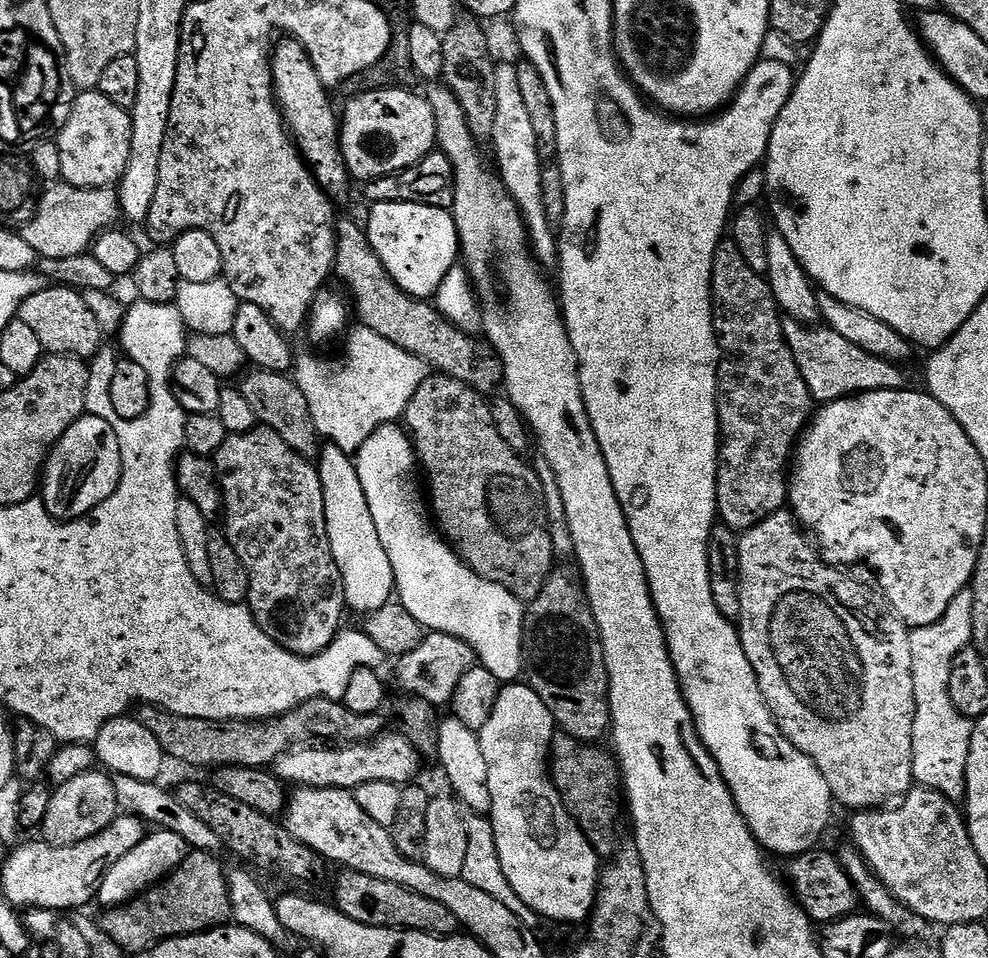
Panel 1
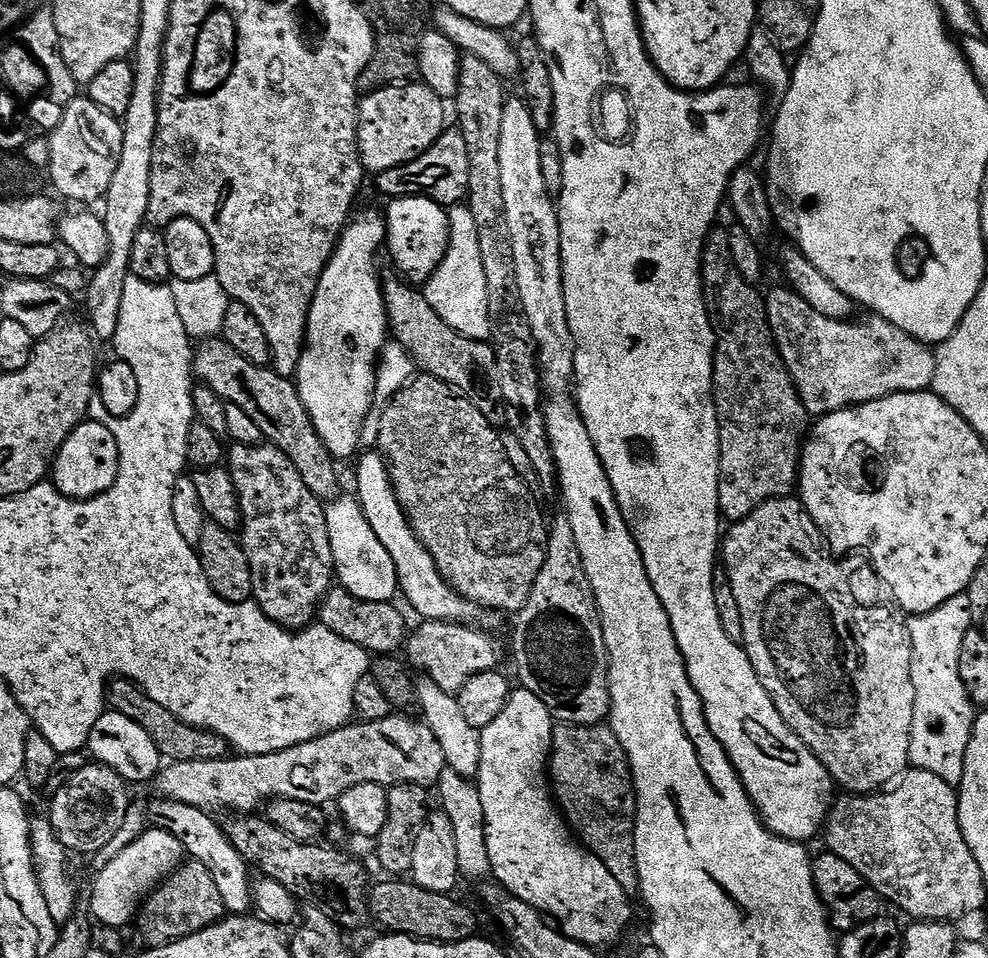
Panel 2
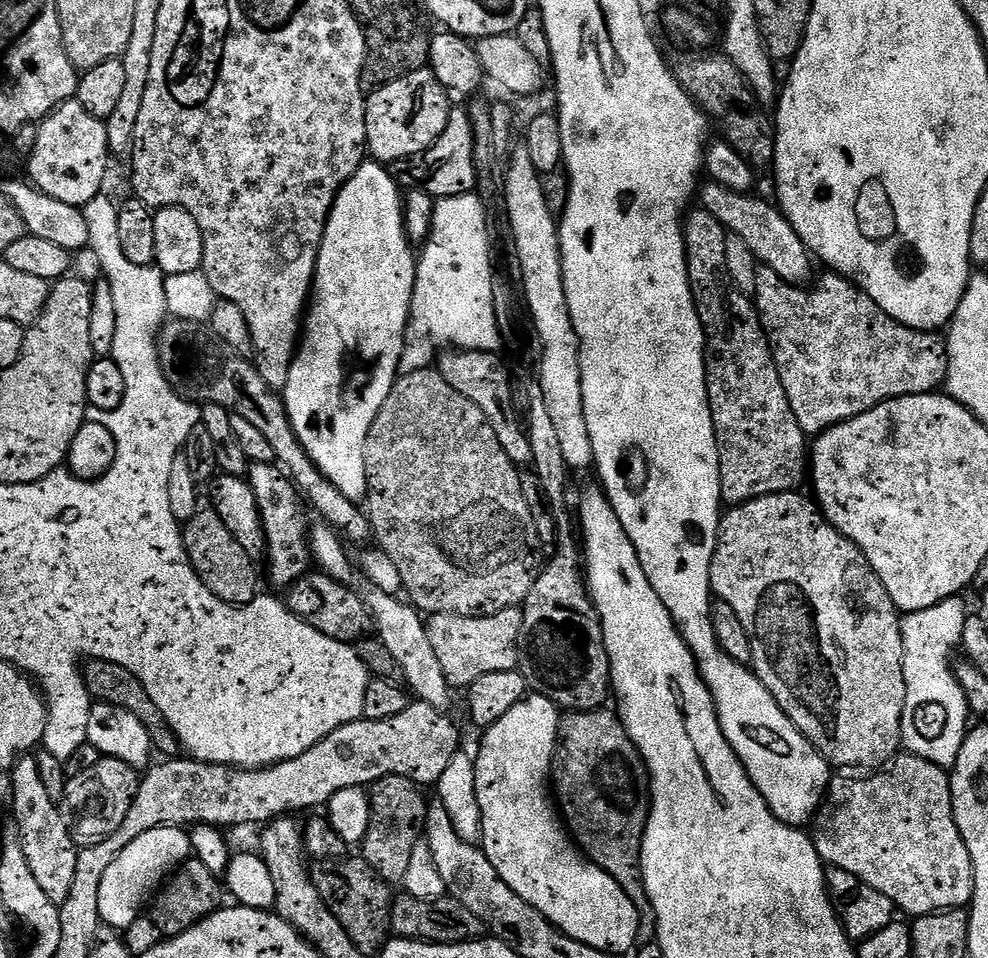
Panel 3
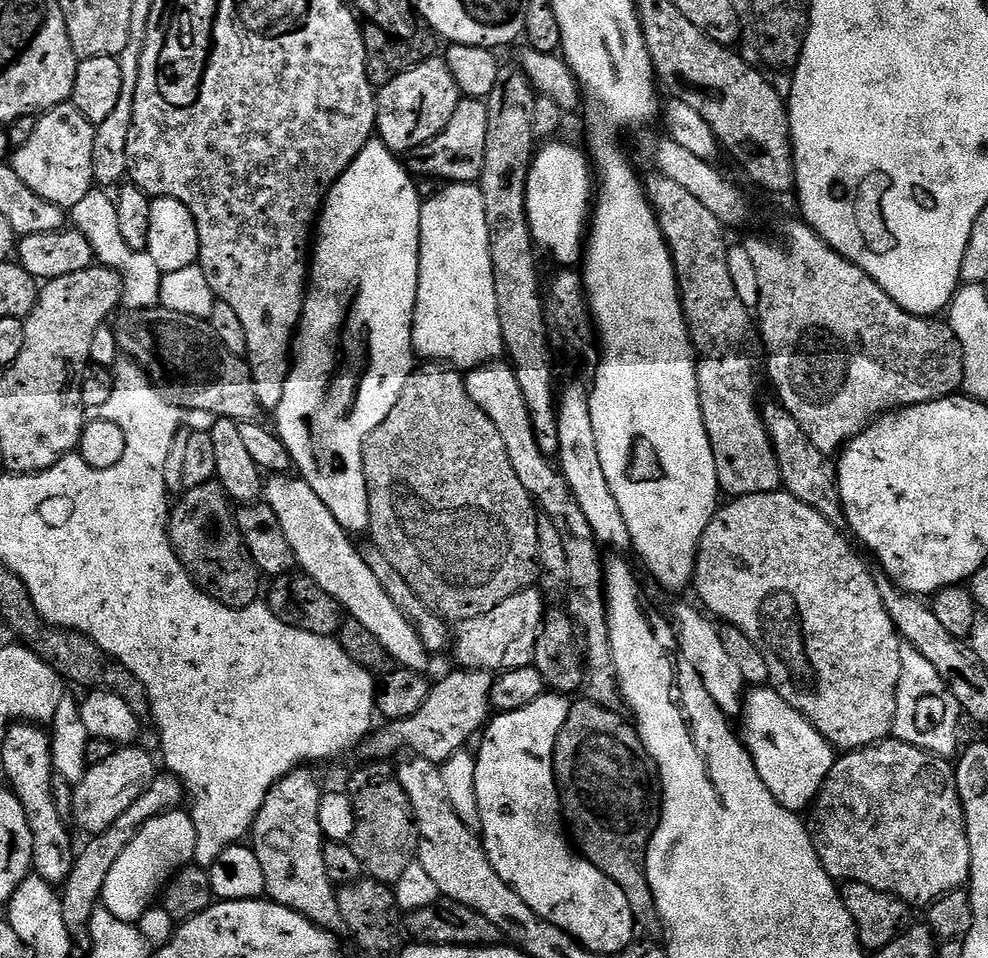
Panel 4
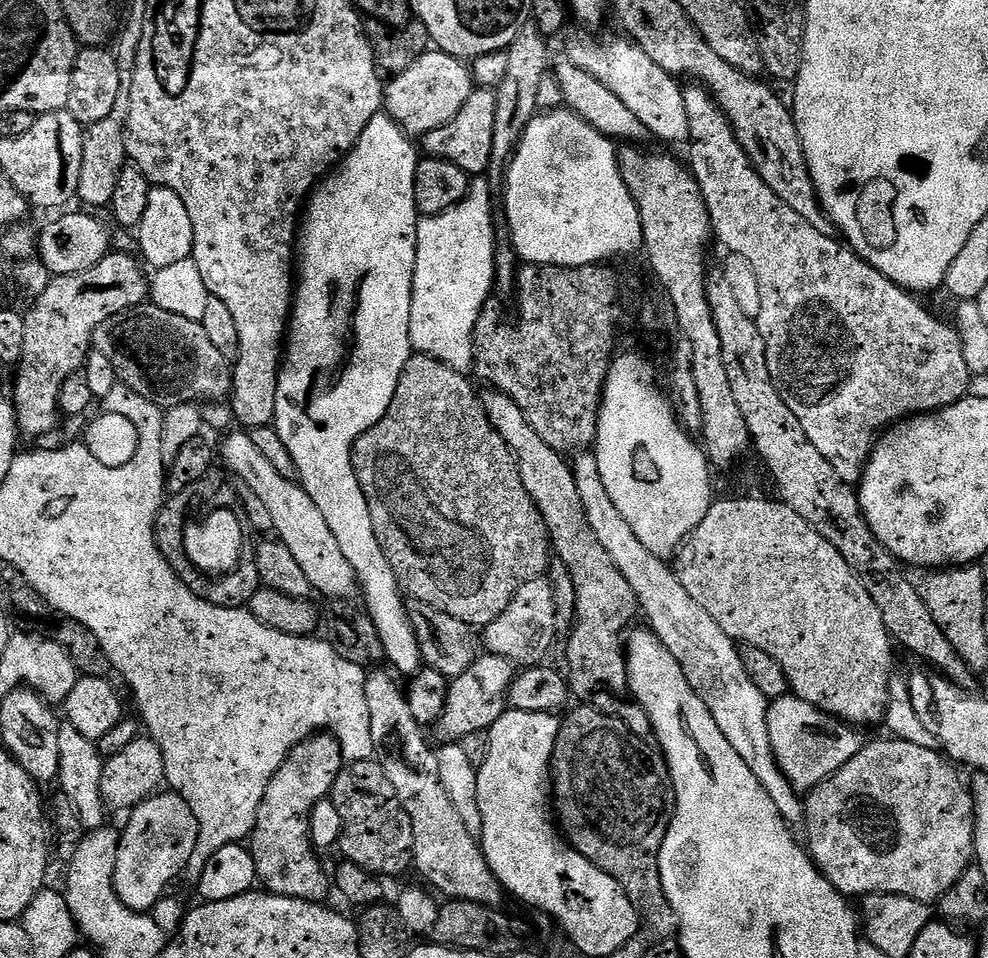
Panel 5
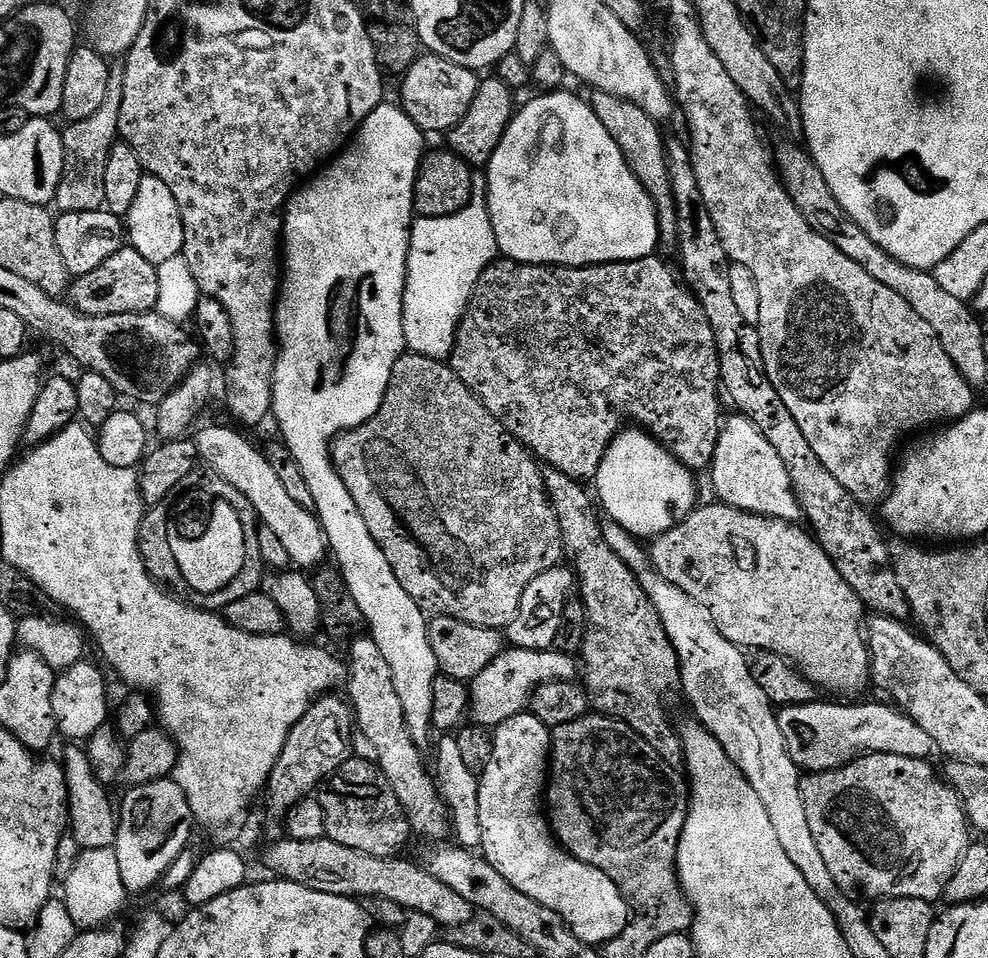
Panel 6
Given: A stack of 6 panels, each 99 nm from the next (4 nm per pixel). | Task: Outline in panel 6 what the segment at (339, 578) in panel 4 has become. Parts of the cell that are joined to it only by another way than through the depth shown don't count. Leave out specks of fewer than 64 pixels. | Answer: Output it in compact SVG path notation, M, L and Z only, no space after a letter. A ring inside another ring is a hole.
M212 424L198 432L194 439L201 461L246 497L248 508L256 511L261 516L259 519L262 523L270 526L274 534L278 534L282 546L286 546L289 561L300 570L312 570L323 565L324 555L327 557L330 552L328 540L324 537L324 528L309 509L298 506L298 502L290 498L290 493L283 488L278 474L274 474L274 466L270 466L263 451L259 447L255 448L243 436L243 431L235 432L220 424Z

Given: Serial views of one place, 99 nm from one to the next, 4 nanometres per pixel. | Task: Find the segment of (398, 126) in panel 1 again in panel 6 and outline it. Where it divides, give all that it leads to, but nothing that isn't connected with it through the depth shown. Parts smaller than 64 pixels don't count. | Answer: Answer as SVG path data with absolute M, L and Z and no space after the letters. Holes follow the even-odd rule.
M424 54L419 60L413 60L410 70L404 73L398 103L421 132L447 134L466 118L466 110L470 110L470 102L474 102L480 82L481 77L473 69L458 66L441 56Z

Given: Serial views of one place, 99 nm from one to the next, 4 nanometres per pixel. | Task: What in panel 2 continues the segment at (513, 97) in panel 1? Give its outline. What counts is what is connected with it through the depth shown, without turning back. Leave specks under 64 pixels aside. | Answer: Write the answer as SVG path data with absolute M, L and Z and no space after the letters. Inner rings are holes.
M505 99L502 110L502 138L500 139L502 195L506 201L506 223L510 225L510 238L514 245L518 287L522 294L522 306L528 319L528 325L540 351L540 374L543 387L549 393L564 394L574 384L576 347L574 346L574 334L570 334L570 322L566 318L566 294L562 282L562 238L556 213L557 201L549 196L546 181L542 179L541 139L541 132L534 126L532 109L524 103L523 99Z

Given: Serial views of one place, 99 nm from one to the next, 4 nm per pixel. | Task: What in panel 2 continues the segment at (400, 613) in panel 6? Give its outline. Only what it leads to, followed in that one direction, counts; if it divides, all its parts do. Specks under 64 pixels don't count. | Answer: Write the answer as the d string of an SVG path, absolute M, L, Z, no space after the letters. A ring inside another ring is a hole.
M364 212L358 216L340 235L340 243L336 245L318 282L318 290L308 311L308 335L304 341L304 353L294 377L296 389L300 391L302 402L314 422L314 430L318 430L330 454L340 462L350 459L352 455L355 457L356 448L361 447L360 431L369 419L368 411L376 400L376 373L386 348L384 343L390 340L382 280L379 275L375 276L376 255L382 252L382 245L386 240L384 216L376 212Z

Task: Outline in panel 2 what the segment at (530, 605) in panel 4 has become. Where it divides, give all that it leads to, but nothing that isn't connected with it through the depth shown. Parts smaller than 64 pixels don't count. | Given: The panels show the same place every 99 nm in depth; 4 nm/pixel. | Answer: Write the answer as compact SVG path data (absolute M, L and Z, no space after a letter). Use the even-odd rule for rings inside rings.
M424 620L411 629L406 641L406 660L417 673L433 680L442 690L459 694L462 686L474 674L493 671L496 664L496 644L484 632L455 620Z

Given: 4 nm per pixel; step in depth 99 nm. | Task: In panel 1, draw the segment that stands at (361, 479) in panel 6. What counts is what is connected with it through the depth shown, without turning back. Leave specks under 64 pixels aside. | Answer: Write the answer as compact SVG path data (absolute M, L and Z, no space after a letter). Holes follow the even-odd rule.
M429 374L422 386L418 386L418 394L410 398L402 424L411 435L412 447L418 453L423 475L424 472L428 475L426 496L440 535L451 544L457 556L482 578L510 590L522 602L531 602L538 598L542 586L554 571L542 482L538 482L535 467L523 455L512 450L498 434L489 405L489 401L466 386L466 382Z

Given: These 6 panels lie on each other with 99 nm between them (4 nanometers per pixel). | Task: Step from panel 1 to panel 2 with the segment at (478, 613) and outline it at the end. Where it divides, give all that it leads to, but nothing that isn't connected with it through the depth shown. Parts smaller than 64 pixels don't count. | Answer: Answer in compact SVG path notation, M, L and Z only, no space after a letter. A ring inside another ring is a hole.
M368 450L364 457L359 457L360 465L356 468L356 489L362 510L366 514L366 522L370 522L370 530L378 534L378 542L386 546L386 554L394 558L396 578L399 591L404 592L408 604L424 620L455 620L472 622L478 613L477 605L461 596L438 570L434 558L424 549L424 543L416 536L412 525L404 517L402 506L392 489L392 473L387 459L379 451Z

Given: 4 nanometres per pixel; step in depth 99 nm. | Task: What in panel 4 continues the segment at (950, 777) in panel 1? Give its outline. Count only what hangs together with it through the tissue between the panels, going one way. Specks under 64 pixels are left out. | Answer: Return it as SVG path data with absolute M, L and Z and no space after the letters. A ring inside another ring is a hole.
M901 643L900 653L902 654L902 670L896 695L895 739L906 742L910 746L918 746L927 752L933 752L936 756L955 757L958 752L956 743L960 740L959 734L948 732L948 728L944 724L936 724L928 732L928 727L932 724L928 715L933 712L936 716L944 716L945 722L952 724L955 722L956 716L961 715L960 704L948 692L946 682L942 682L938 670L934 670L934 666L930 666L930 662L926 662L926 658L922 658L922 654L912 644ZM924 700L937 700L937 704L931 708Z

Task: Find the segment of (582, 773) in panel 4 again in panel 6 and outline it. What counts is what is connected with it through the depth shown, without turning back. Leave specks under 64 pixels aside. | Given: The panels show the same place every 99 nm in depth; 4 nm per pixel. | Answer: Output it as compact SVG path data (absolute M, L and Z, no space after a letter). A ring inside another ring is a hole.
M589 714L578 718L574 722L566 722L566 726L558 726L551 729L552 750L550 753L550 775L546 780L546 815L548 822L552 826L552 835L556 837L561 848L565 848L574 858L602 870L614 886L624 896L631 915L640 919L640 924L644 927L644 932L648 938L655 938L664 935L666 932L688 932L692 926L693 910L688 902L688 897L684 894L684 887L680 884L680 878L676 874L676 855L678 854L678 842L682 838L684 823L688 817L688 801L690 799L689 789L685 781L680 780L677 769L671 768L667 762L660 757L658 750L646 742L630 726L626 726L621 720L615 720L612 716L601 716L599 714Z

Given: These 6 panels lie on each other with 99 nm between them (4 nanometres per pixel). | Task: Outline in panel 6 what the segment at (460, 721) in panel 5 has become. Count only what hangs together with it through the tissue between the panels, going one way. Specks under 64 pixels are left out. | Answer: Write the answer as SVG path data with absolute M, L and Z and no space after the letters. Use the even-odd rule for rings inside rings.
M505 647L494 662L470 681L470 716L479 727L495 730L502 722L520 715L531 705L532 695L546 682L575 681L578 660L575 655L555 650L526 650Z

